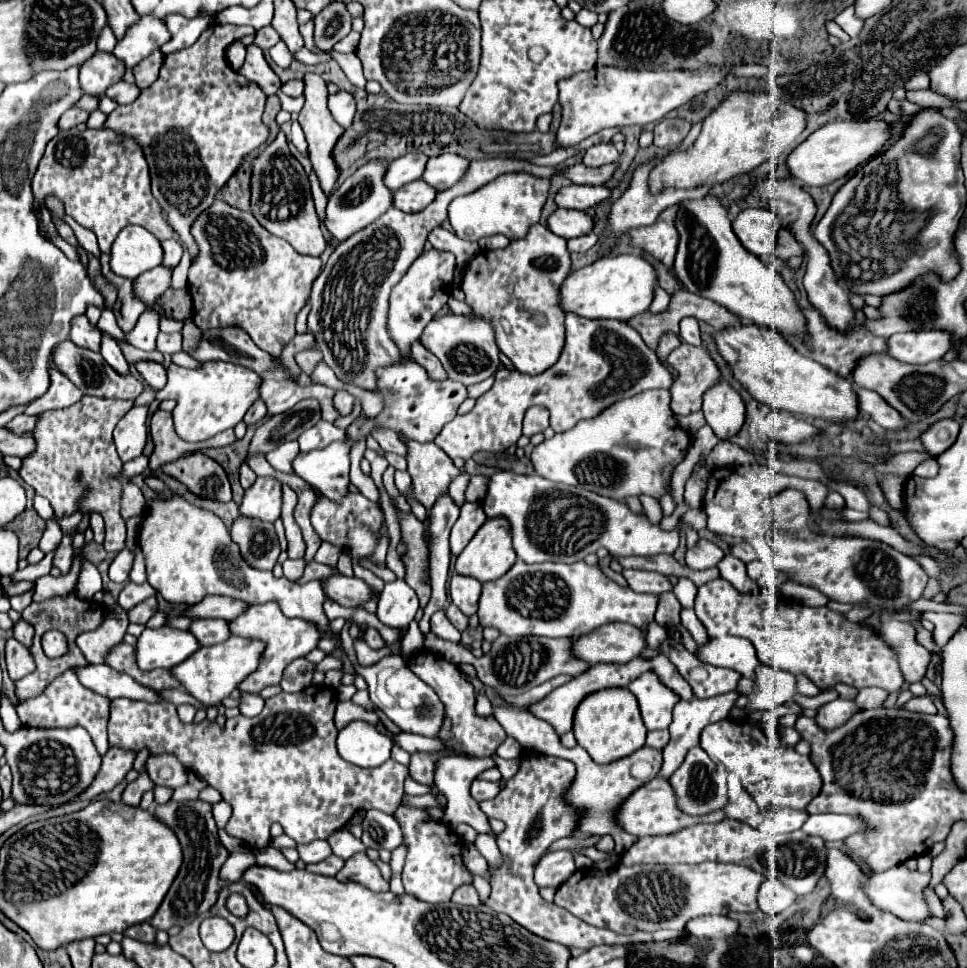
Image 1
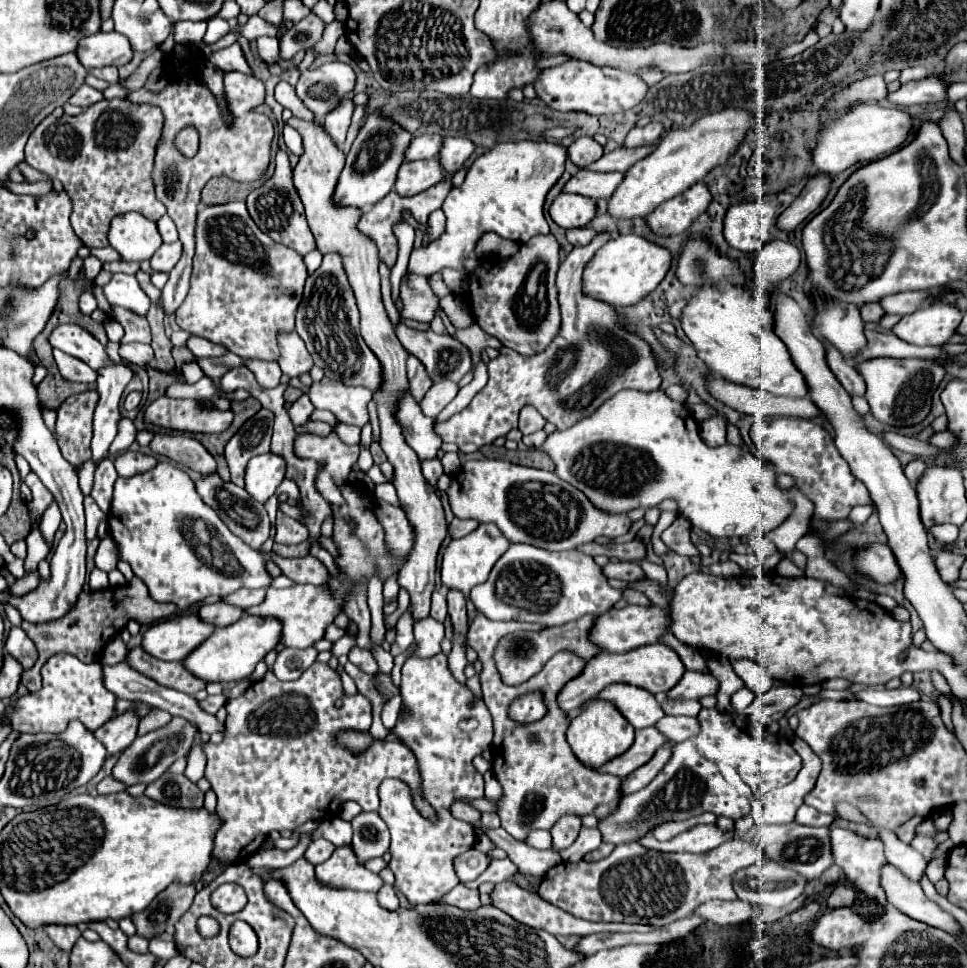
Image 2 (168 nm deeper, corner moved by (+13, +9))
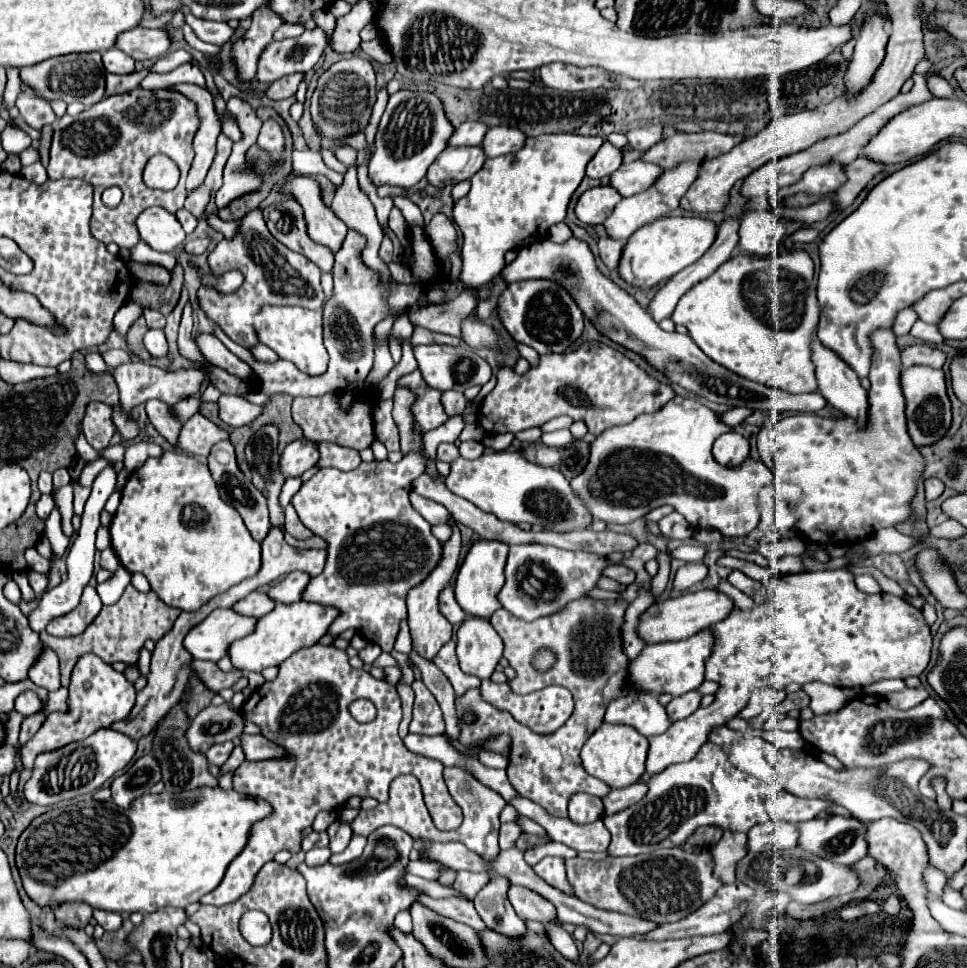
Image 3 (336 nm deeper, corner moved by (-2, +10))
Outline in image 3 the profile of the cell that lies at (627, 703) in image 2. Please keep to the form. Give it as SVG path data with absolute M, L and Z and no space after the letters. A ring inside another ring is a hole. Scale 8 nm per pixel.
M630 694L608 704L604 722L626 724L646 738L668 730L670 720L654 694Z

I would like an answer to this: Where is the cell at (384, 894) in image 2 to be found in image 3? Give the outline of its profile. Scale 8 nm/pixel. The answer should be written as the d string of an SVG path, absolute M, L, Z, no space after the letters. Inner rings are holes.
M406 910L406 912L400 912L400 914L396 916L394 926L396 926L400 932L404 932L404 934L410 934L410 932L412 932L412 918L410 918L408 910Z

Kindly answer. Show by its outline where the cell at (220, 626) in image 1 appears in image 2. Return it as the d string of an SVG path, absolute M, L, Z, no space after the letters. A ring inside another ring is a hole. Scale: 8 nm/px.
M219 601L213 605L203 605L197 615L201 615L201 619L205 619L205 623L213 623L213 627L227 627L243 617L243 609Z

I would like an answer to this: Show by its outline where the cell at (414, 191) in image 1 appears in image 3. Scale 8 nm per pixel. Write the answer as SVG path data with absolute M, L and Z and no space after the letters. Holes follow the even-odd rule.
M448 146L428 170L428 182L436 188L470 180L486 162L482 146Z

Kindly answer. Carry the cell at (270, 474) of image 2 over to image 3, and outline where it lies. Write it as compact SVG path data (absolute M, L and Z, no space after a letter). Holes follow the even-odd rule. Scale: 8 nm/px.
M298 438L284 448L284 454L280 456L280 472L286 478L302 476L308 468L316 466L318 458L318 444L310 438Z

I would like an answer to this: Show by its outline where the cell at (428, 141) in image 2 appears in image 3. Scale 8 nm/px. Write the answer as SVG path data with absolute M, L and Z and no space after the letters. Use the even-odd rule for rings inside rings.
M464 122L450 138L450 146L478 146L482 144L488 128L490 126L484 126L484 122Z

